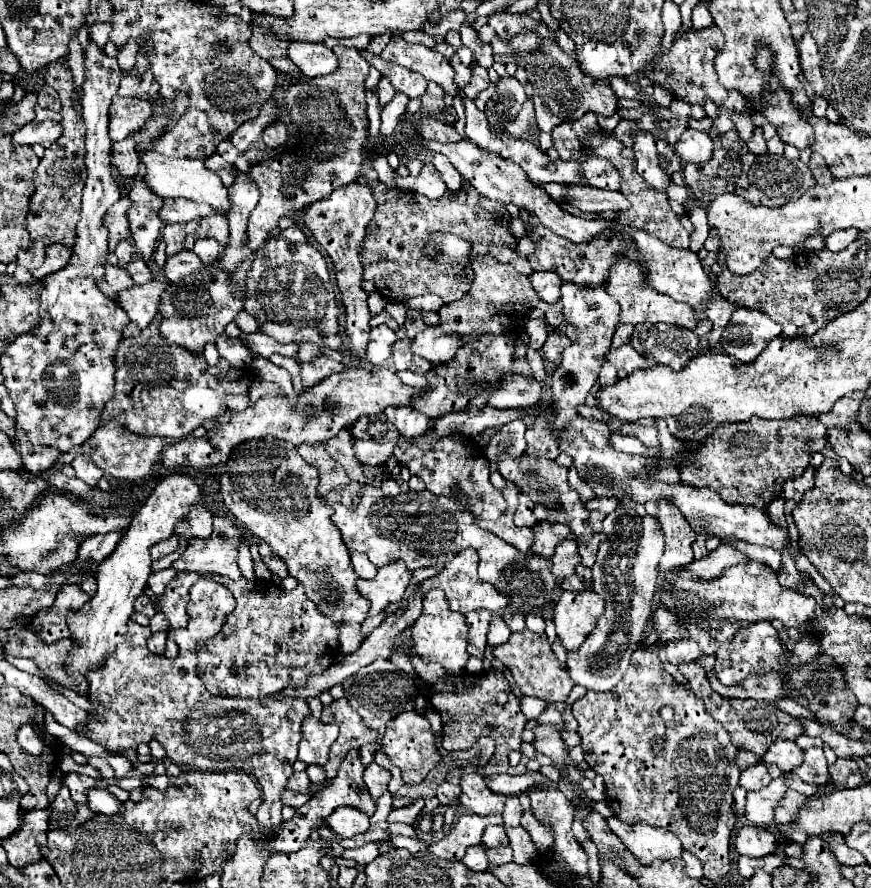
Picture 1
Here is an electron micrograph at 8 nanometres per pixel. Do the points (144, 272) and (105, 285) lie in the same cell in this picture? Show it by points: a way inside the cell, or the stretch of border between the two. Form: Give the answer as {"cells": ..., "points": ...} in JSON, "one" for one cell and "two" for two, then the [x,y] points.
{"cells":"two","points":[[126,268],[126,271],[130,274],[130,277],[132,278],[132,281],[135,284]]}

